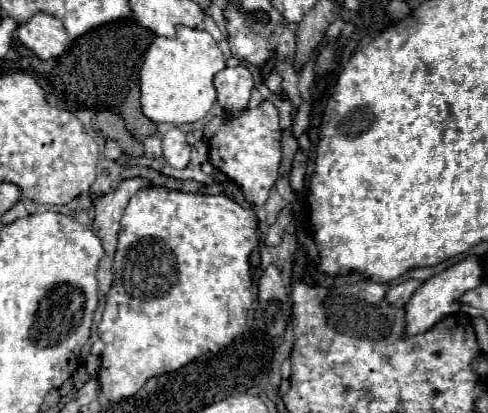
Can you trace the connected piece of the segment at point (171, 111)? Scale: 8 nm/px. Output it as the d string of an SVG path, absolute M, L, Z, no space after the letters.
M177 26L175 38L157 36L145 52L145 62L139 76L143 114L155 124L185 124L205 118L217 100L213 76L223 68L223 52L219 50L213 36L205 30Z

